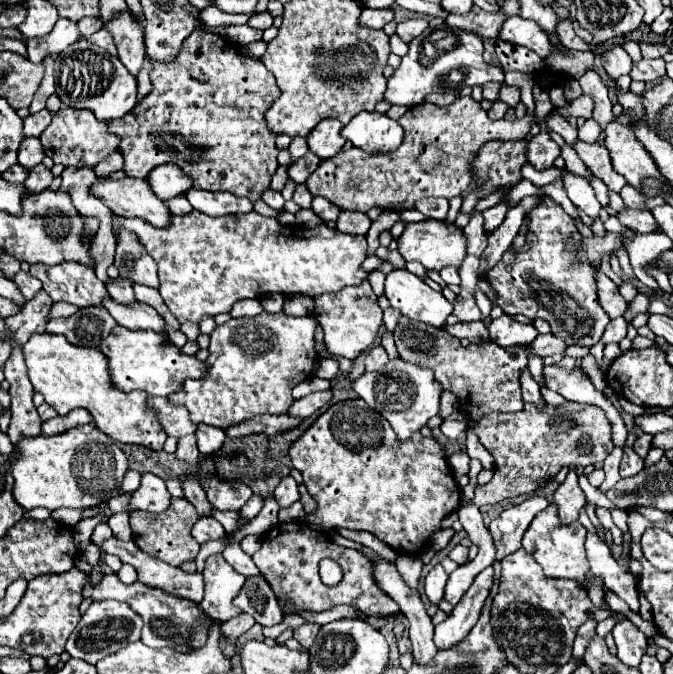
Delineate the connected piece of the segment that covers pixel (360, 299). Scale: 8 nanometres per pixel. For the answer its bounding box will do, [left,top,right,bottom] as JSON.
[312,281,382,359]

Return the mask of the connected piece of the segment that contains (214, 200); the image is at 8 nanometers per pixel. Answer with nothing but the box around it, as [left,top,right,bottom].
[186,189,254,217]

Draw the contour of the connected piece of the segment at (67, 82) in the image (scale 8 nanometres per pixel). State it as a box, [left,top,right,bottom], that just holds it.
[56,41,136,123]

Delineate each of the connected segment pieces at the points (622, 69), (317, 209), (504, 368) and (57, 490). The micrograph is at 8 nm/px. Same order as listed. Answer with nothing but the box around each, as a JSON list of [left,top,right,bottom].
[[602,45,632,79],[312,197,340,221],[394,317,566,419],[12,423,128,511]]

